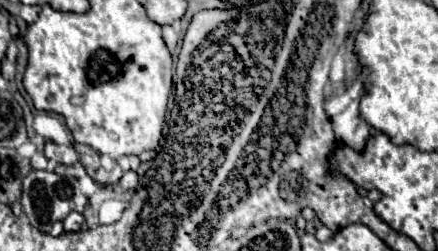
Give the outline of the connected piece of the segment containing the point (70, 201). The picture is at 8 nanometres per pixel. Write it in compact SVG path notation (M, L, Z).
M31 171L23 179L23 197L21 197L23 211L29 223L43 233L49 233L51 225L55 221L63 221L71 211L81 213L85 203L87 203L87 197L81 193L77 179L63 179L61 175L49 173L49 171Z

